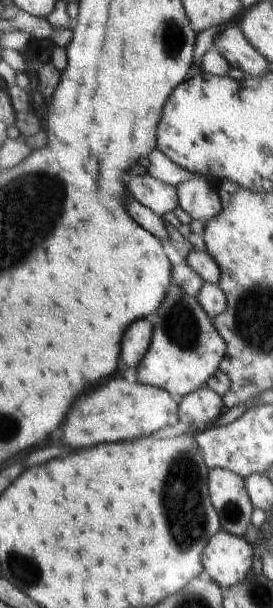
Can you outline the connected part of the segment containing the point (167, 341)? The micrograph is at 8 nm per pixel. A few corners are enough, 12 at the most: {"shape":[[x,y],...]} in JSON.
{"shape":[[171,281],[137,380],[178,399],[217,372],[224,340]]}

